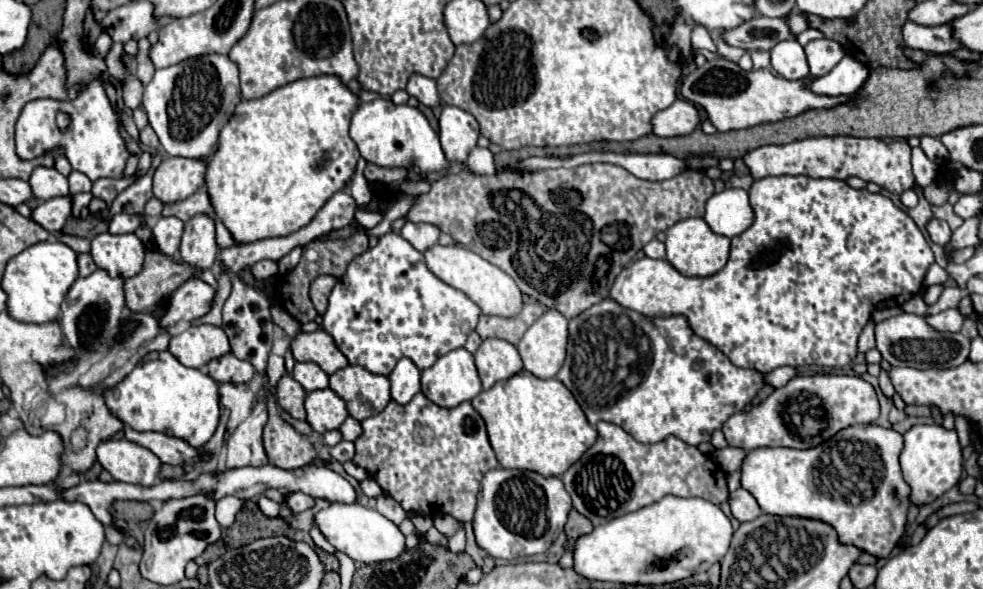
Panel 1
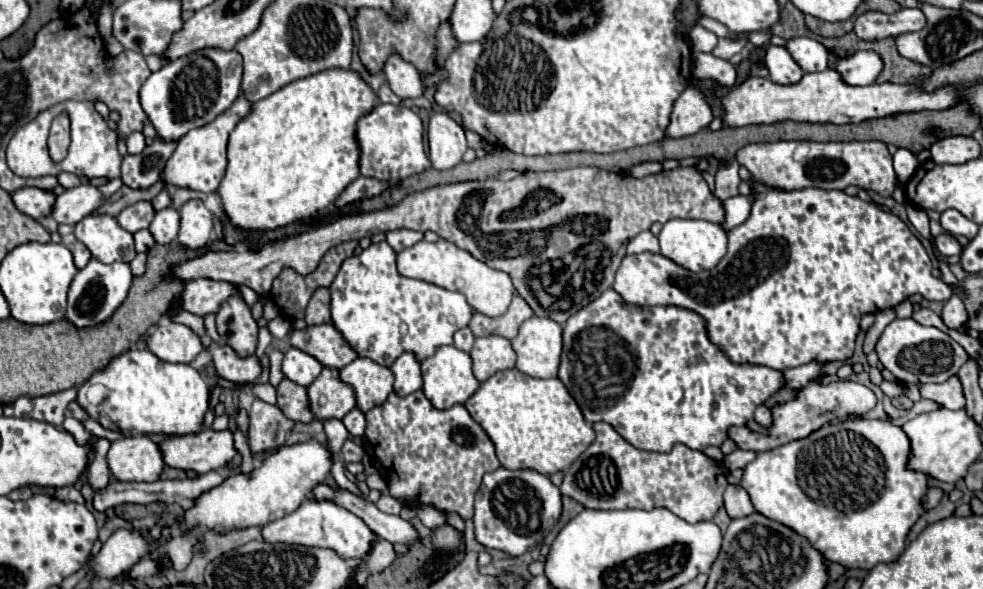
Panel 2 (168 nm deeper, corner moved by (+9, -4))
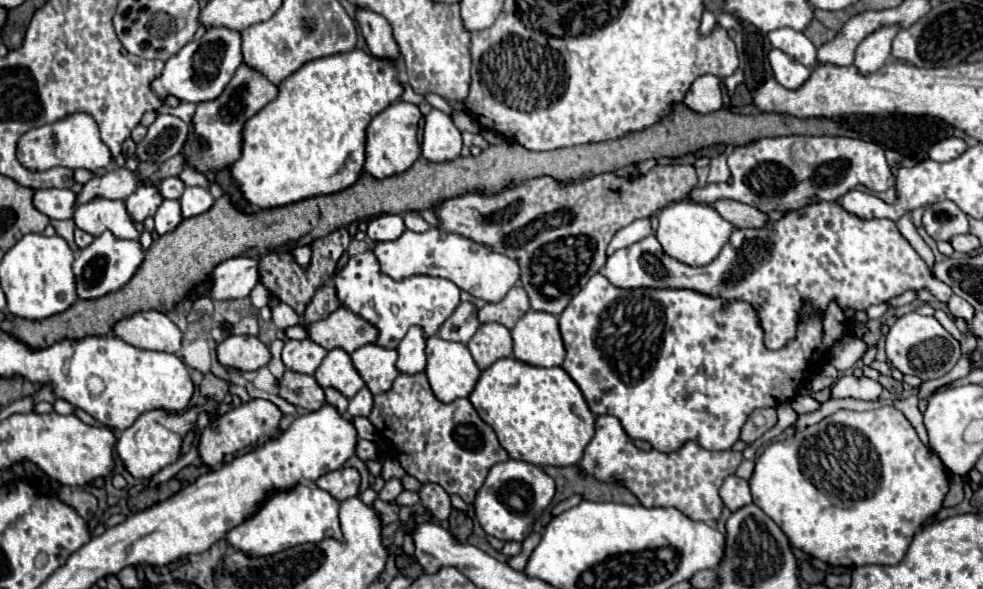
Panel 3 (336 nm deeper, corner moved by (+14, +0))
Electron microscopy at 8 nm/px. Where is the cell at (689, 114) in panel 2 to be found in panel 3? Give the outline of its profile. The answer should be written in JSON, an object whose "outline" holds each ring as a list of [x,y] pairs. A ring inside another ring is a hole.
{"outline":[[[706,74],[694,80],[690,92],[684,98],[684,104],[698,114],[708,114],[720,110],[722,102],[722,78]]]}

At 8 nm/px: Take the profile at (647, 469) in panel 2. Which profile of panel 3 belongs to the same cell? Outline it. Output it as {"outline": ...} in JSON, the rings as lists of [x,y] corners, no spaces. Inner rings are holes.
{"outline":[[[598,416],[596,434],[584,450],[580,468],[584,474],[590,474],[602,482],[622,480],[646,508],[672,506],[692,520],[702,520],[706,524],[712,524],[714,520],[720,518],[724,508],[718,490],[722,482],[736,472],[742,458],[744,458],[742,452],[734,452],[734,450],[712,452],[694,442],[686,442],[680,450],[672,454],[664,454],[658,450],[644,452],[634,446],[632,438],[624,432],[616,416]]]}

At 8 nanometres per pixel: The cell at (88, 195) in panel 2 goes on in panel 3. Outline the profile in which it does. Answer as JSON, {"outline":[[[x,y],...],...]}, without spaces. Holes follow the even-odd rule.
{"outline":[[[118,168],[112,172],[106,172],[104,176],[92,178],[90,182],[84,184],[84,190],[78,194],[76,204],[84,204],[96,196],[104,196],[110,200],[126,200],[142,182],[142,176],[136,170],[128,168]]]}

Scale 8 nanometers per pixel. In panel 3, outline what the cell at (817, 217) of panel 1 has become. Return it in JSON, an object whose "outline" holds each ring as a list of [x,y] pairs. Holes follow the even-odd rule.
{"outline":[[[818,202],[806,206],[798,212],[788,212],[776,224],[770,224],[762,230],[736,230],[728,244],[722,248],[718,258],[702,268],[686,266],[668,254],[664,254],[660,242],[654,234],[644,240],[614,252],[602,274],[618,288],[692,288],[704,292],[708,296],[722,296],[726,300],[746,300],[754,304],[760,312],[760,322],[766,332],[764,342],[766,348],[778,350],[786,346],[796,334],[796,320],[802,300],[808,298],[820,310],[826,310],[832,298],[838,300],[840,308],[868,308],[872,304],[888,302],[890,298],[900,296],[906,290],[922,290],[928,288],[940,302],[948,302],[954,294],[950,286],[930,276],[926,262],[916,254],[916,250],[908,244],[908,240],[898,232],[894,220],[860,220],[848,212],[838,202]],[[760,292],[770,292],[770,298],[760,298]]]}

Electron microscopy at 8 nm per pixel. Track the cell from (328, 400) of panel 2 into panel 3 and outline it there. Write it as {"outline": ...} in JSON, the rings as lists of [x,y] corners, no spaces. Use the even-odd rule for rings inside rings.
{"outline":[[[342,348],[330,350],[328,356],[324,358],[324,362],[318,366],[314,376],[322,388],[334,386],[346,398],[354,396],[364,386],[364,380],[362,380],[362,376],[358,376],[358,370],[354,368],[350,354]]]}

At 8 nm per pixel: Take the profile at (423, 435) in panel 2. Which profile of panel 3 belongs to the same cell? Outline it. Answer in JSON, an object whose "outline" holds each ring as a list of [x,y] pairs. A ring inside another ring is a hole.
{"outline":[[[424,372],[414,376],[400,374],[388,392],[374,398],[374,408],[368,418],[380,438],[396,444],[400,464],[410,476],[418,478],[422,484],[436,482],[448,494],[462,496],[468,504],[474,502],[488,470],[510,458],[494,430],[478,416],[472,402],[468,398],[458,398],[450,404],[440,402]]]}

